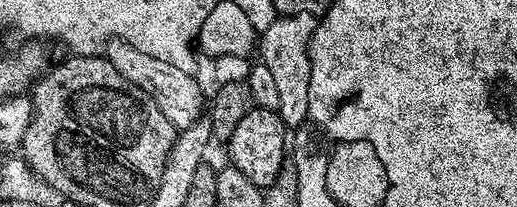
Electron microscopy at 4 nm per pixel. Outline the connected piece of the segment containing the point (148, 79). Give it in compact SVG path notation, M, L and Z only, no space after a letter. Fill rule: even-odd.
M113 44L108 47L107 57L109 62L133 86L138 86L148 92L153 101L176 126L178 131L186 130L195 125L202 117L207 106L207 98L201 95L201 86L196 82L196 77L187 72L179 72L179 68L167 64L163 60L155 60L155 56L147 56L147 52L139 52L139 48L131 48L124 44ZM110 49L110 50L109 50Z

